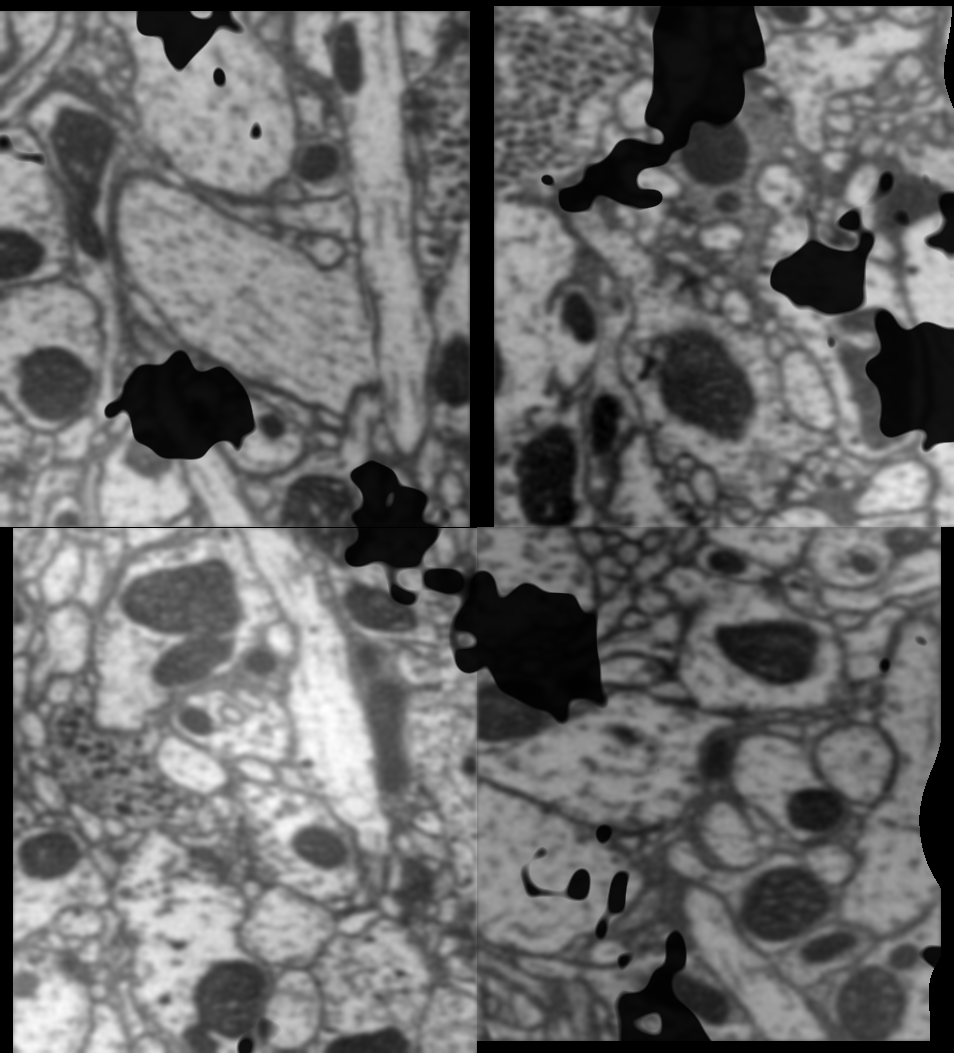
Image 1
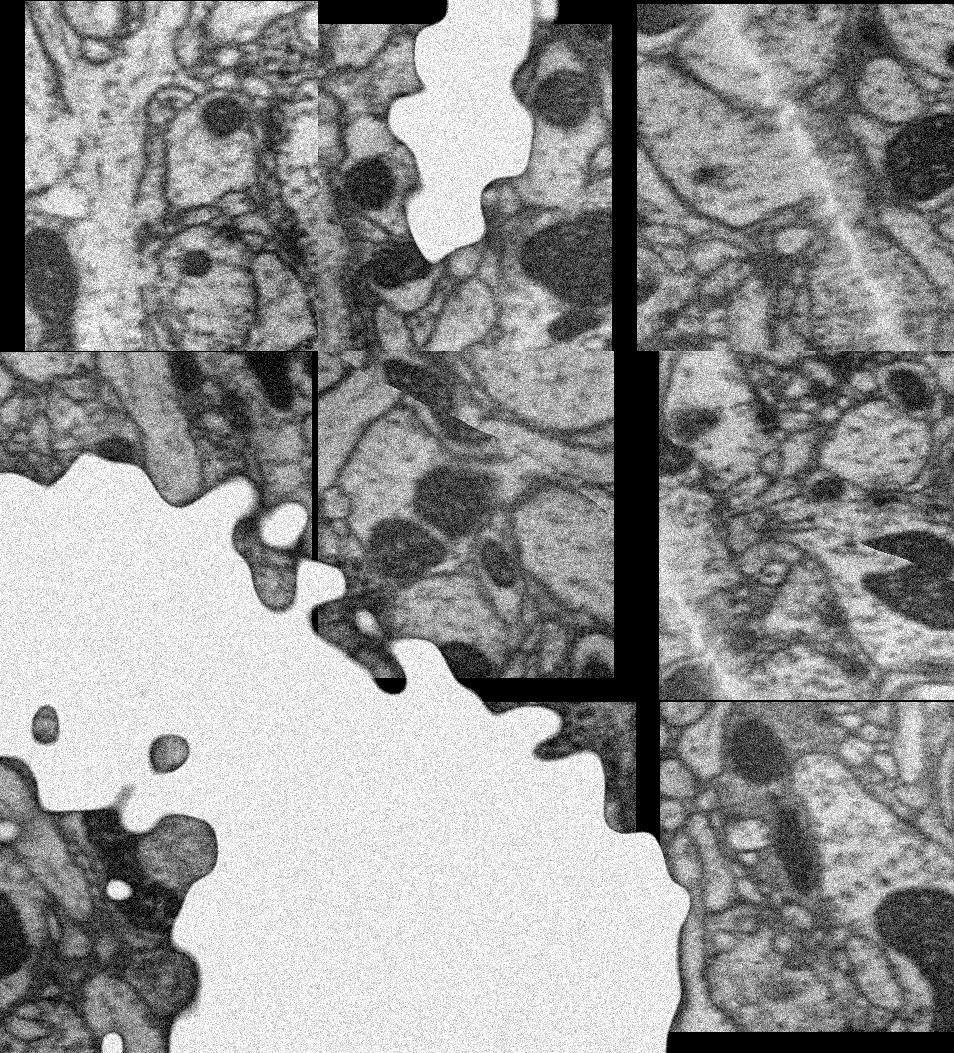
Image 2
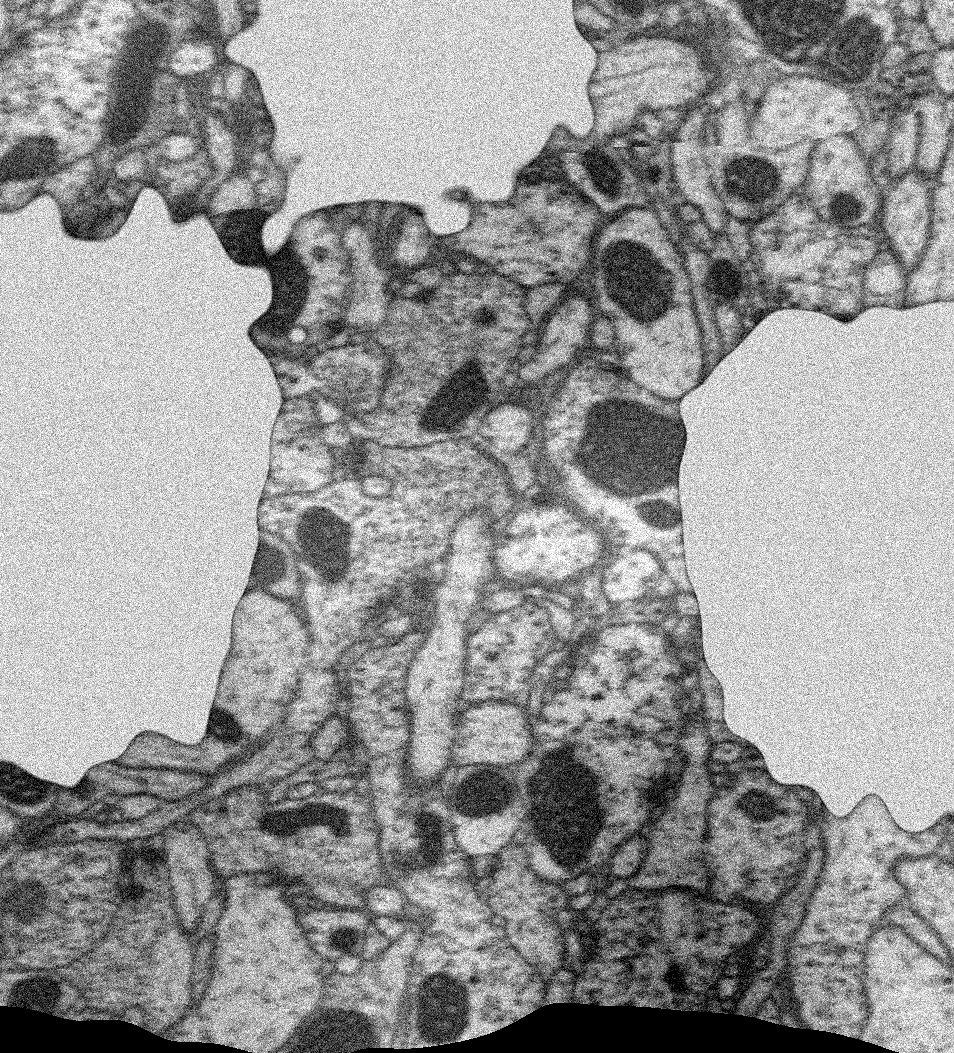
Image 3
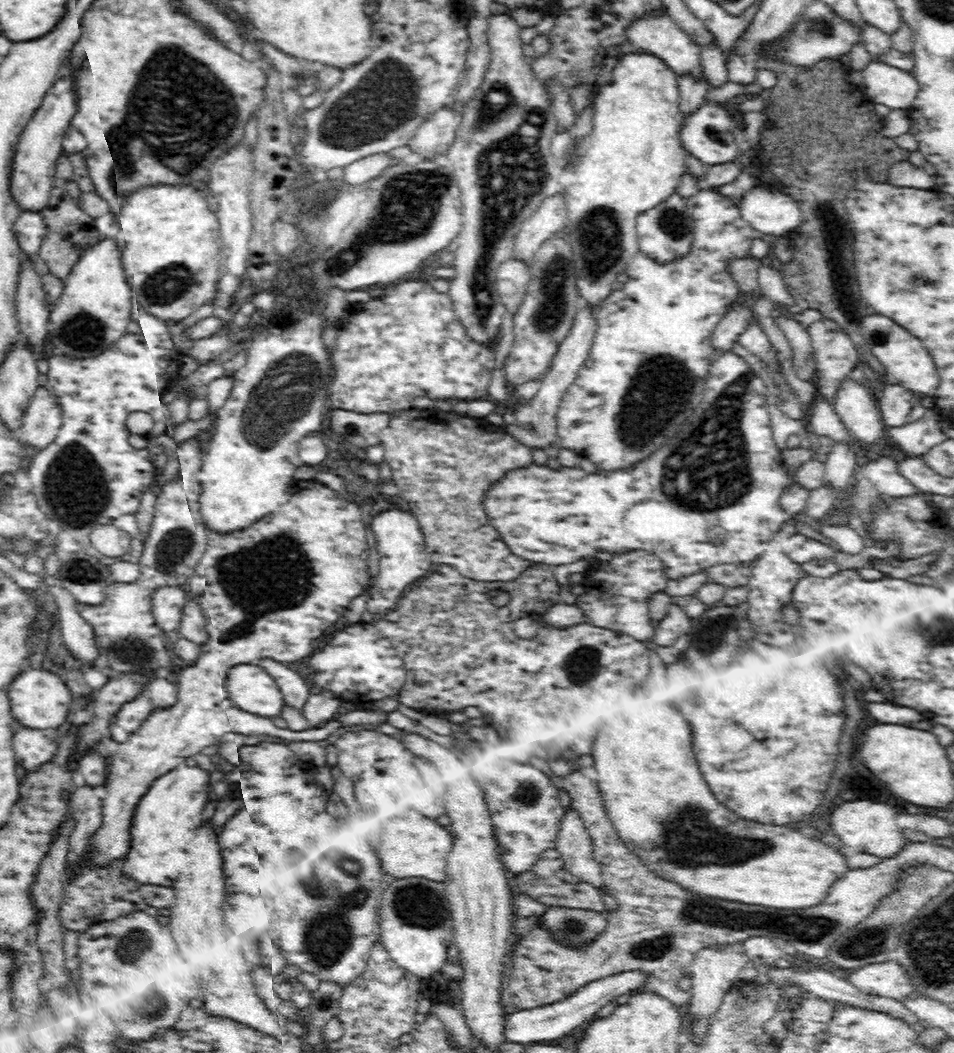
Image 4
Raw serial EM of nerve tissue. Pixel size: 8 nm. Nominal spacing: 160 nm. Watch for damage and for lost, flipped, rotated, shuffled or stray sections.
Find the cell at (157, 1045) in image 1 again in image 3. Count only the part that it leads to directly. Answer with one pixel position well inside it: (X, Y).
(624, 862)

